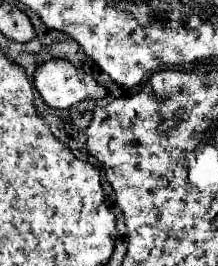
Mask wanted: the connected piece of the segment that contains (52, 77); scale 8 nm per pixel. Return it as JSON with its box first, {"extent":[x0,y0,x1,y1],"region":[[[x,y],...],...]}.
{"extent":[34,60,108,108],"region":[[[50,60],[38,66],[34,86],[52,108],[70,108],[84,100],[100,100],[108,92],[82,68],[66,60]]]}

